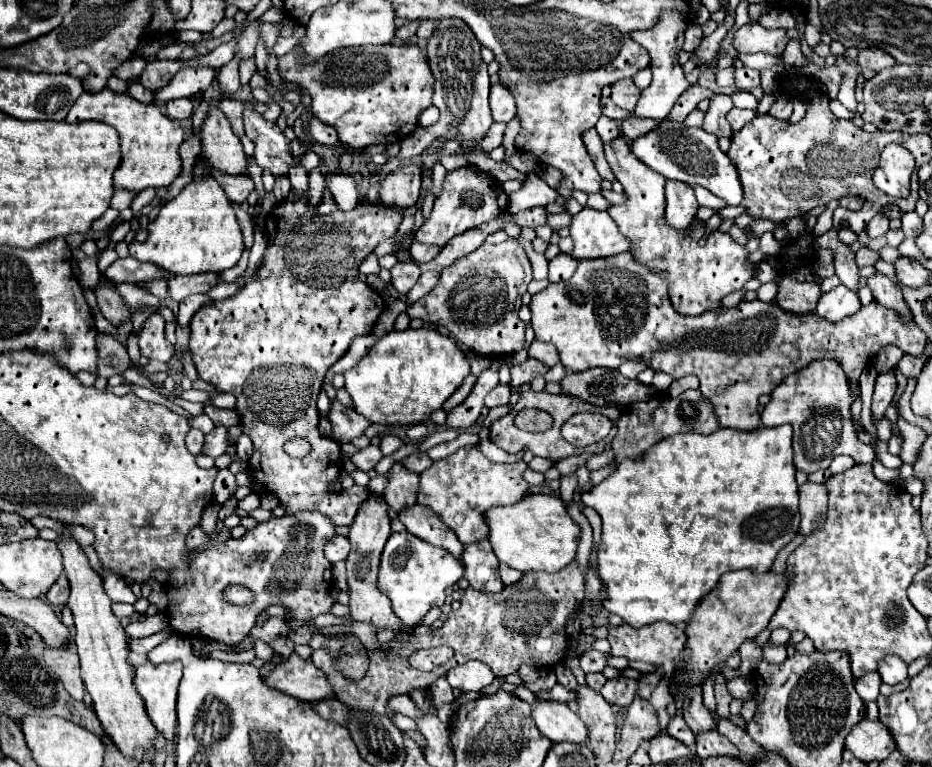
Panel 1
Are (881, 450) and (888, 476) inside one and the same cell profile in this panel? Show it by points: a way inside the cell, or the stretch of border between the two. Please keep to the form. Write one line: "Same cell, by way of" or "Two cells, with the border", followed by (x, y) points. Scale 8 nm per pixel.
Two cells, with the border (876, 457), (882, 462), (882, 464), (885, 467), (897, 470)

